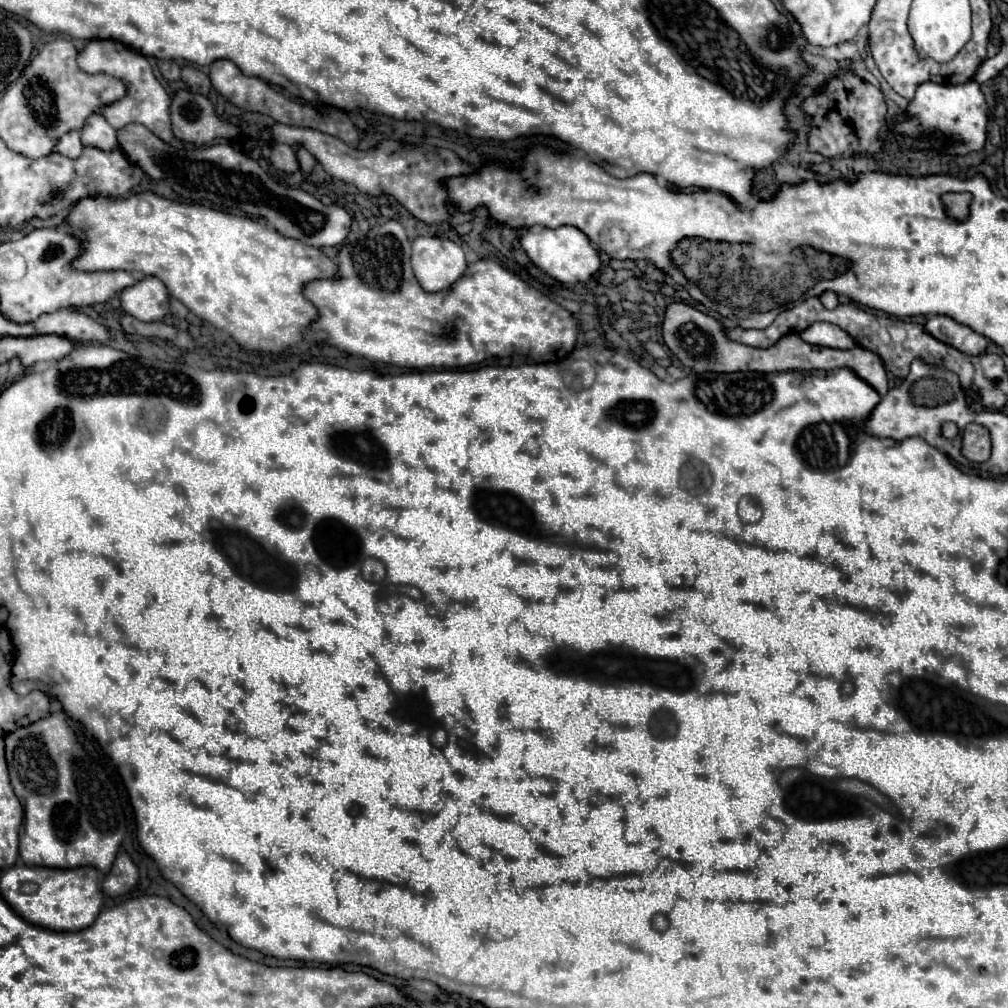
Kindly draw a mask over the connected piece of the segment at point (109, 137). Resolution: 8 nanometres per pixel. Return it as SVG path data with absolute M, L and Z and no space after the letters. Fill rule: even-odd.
M91 114L79 132L81 132L83 146L95 146L101 150L119 148L115 128L101 114Z

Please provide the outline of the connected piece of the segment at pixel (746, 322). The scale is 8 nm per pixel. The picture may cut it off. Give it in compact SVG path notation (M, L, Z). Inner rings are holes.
M767 312L767 314L757 314L753 318L743 318L739 324L743 328L767 328L771 322L773 322L773 316L771 312Z

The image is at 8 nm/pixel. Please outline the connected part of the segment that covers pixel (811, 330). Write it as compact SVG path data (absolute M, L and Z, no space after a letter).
M815 322L809 328L801 330L799 336L805 342L809 342L809 344L827 346L827 348L847 350L847 348L853 348L855 346L853 338L849 338L849 334L845 334L845 330L841 330L839 326L835 326L831 322Z

